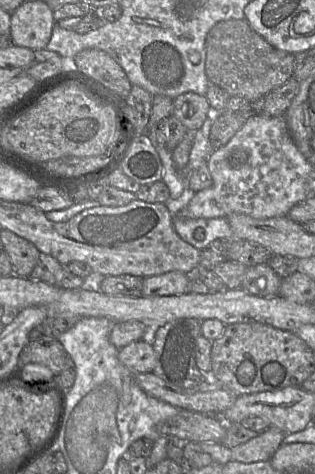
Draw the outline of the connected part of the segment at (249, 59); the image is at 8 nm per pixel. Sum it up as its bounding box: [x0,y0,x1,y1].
[205,16,297,100]

